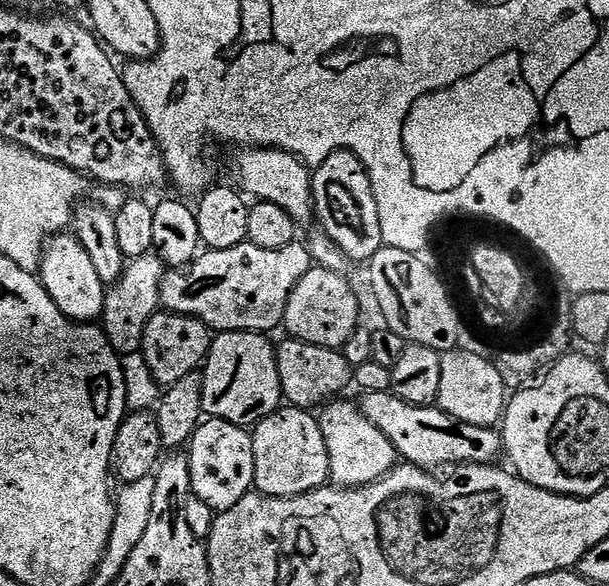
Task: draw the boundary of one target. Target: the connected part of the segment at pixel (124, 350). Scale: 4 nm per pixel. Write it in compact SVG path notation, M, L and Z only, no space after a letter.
M142 255L124 266L123 276L107 291L101 326L116 355L126 357L142 348L145 325L160 310L159 294L164 276L165 266L158 255Z

